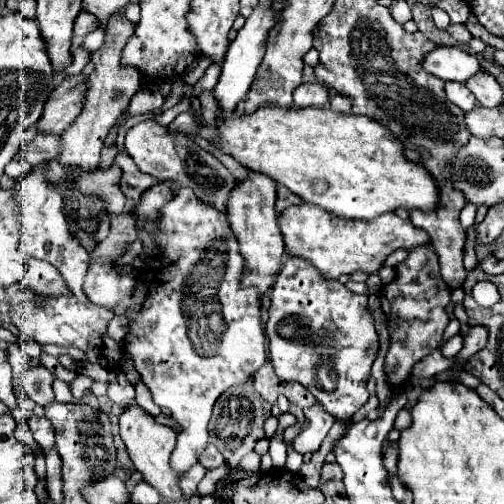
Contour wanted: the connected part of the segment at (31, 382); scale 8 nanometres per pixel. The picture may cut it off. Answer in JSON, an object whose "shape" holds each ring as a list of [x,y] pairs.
{"shape":[[[43,366],[29,368],[23,374],[23,378],[21,378],[27,396],[35,404],[39,404],[39,406],[45,406],[45,404],[49,404],[49,402],[55,400],[55,394],[53,394],[53,388],[51,388],[53,380],[55,380],[55,376],[47,368],[43,368]]]}

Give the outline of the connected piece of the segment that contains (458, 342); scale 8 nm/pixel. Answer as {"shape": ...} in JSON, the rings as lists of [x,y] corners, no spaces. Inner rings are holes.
{"shape":[[[457,334],[457,336],[453,336],[453,338],[441,348],[441,354],[443,354],[445,358],[453,358],[453,356],[461,350],[461,346],[463,346],[463,336]]]}

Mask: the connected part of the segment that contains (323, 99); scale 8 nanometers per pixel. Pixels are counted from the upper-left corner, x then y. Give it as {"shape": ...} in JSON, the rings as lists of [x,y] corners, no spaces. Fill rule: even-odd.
{"shape":[[[303,82],[293,92],[293,104],[299,108],[307,106],[325,108],[329,104],[329,90],[321,82]]]}

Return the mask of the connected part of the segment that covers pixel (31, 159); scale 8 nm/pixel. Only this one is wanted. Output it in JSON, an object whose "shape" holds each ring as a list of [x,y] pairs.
{"shape":[[[37,134],[33,140],[27,140],[19,148],[17,158],[25,160],[29,166],[37,166],[45,160],[59,156],[59,150],[61,150],[61,136],[51,138],[51,134]]]}

